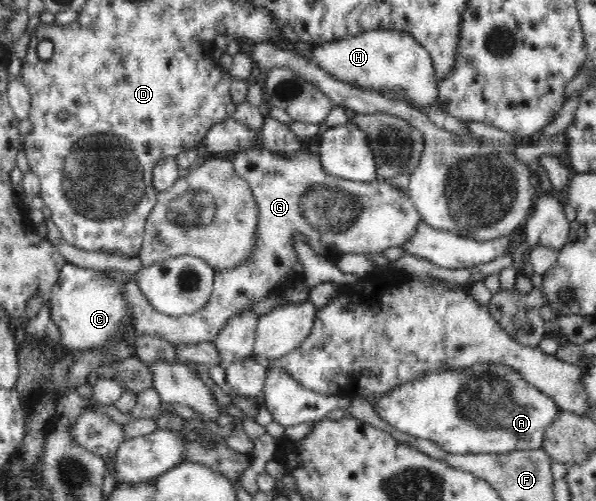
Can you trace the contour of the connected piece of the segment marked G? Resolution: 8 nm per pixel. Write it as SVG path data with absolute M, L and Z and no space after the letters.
M264 148L235 152L232 164L235 171L247 181L255 197L259 211L257 225L257 244L251 256L238 267L225 271L216 271L213 290L205 306L189 316L167 316L161 314L147 300L137 283L129 281L123 284L123 295L131 303L134 314L134 331L136 336L153 334L168 340L174 347L181 344L201 344L201 342L215 342L217 334L223 330L225 323L233 316L248 312L249 308L263 298L271 297L279 288L284 288L287 280L290 284L297 284L303 274L302 264L293 246L294 235L305 236L309 246L317 256L323 256L333 261L341 254L371 254L381 253L392 247L401 247L415 236L422 216L415 210L410 196L406 191L393 187L390 182L379 179L374 182L357 182L332 176L325 172L319 160L319 155L311 154L307 149L290 155L274 153Z

